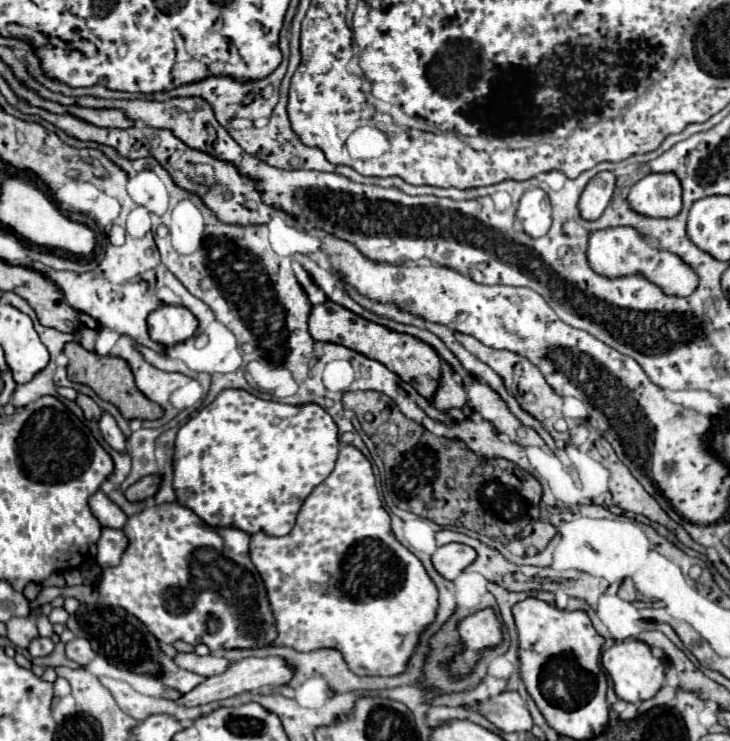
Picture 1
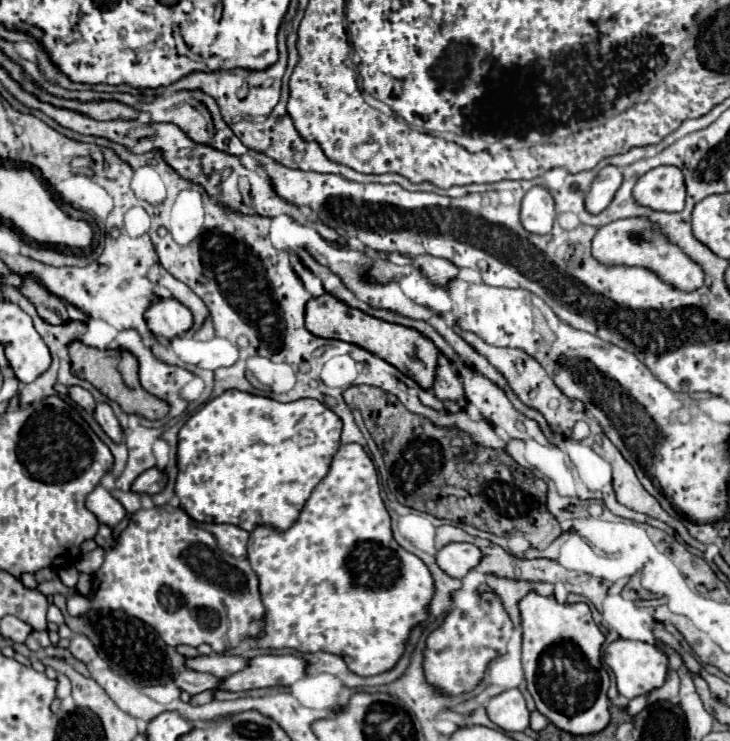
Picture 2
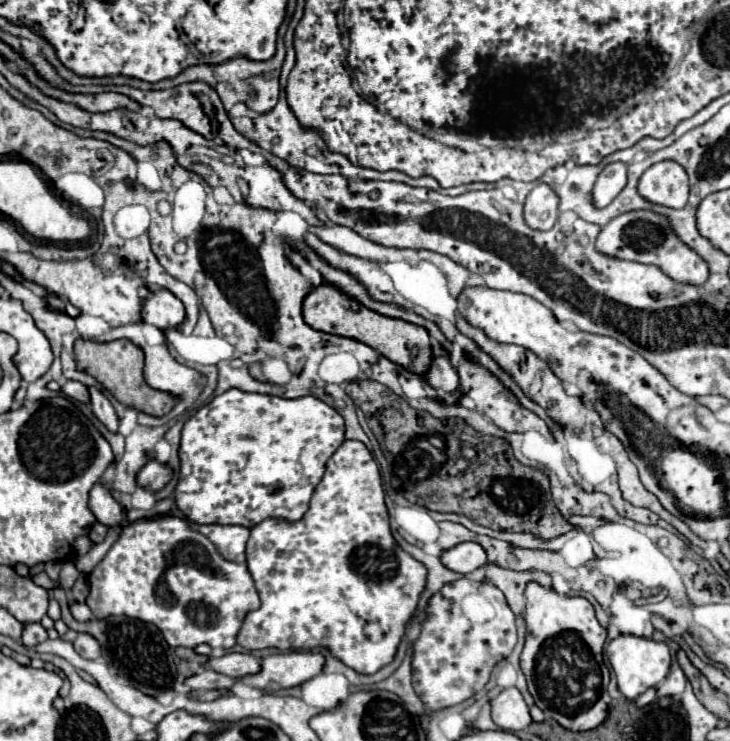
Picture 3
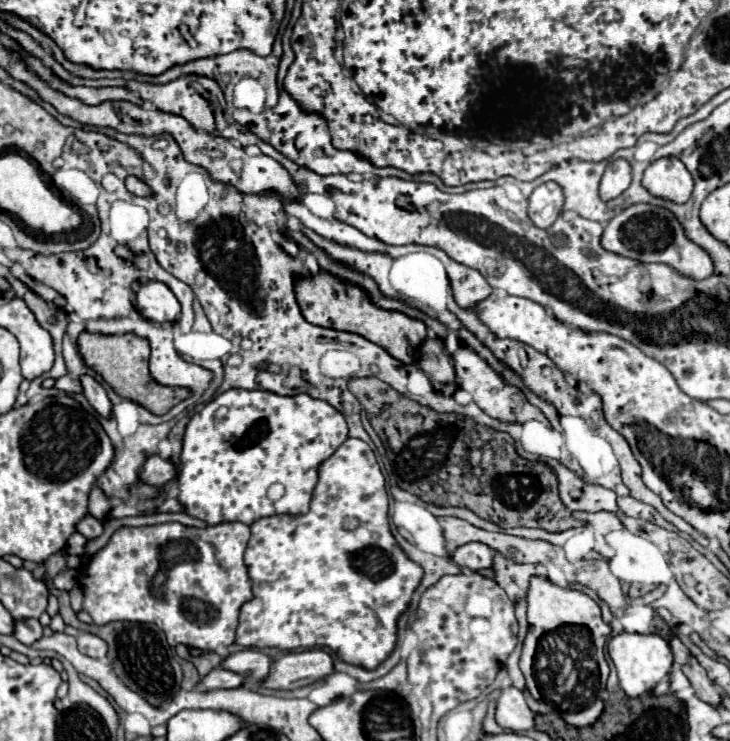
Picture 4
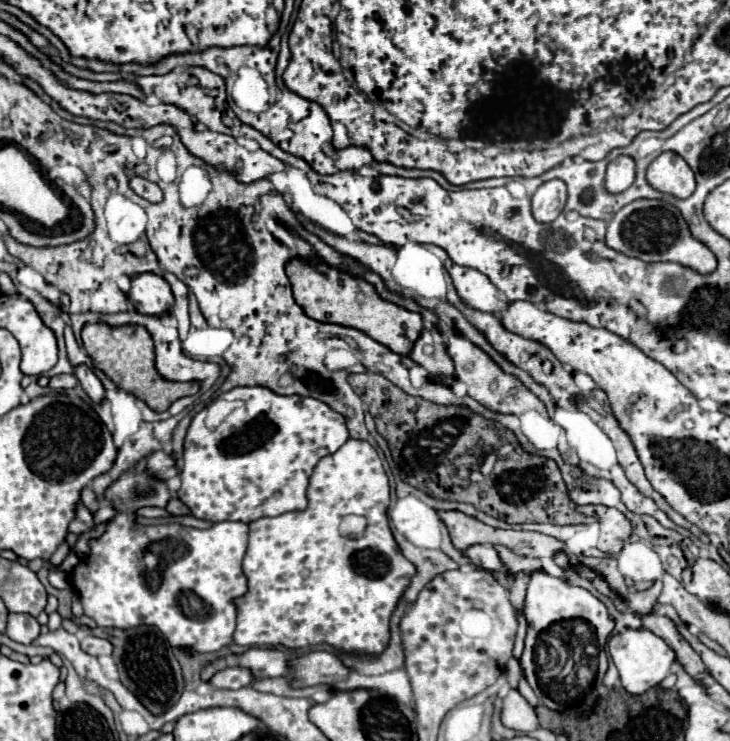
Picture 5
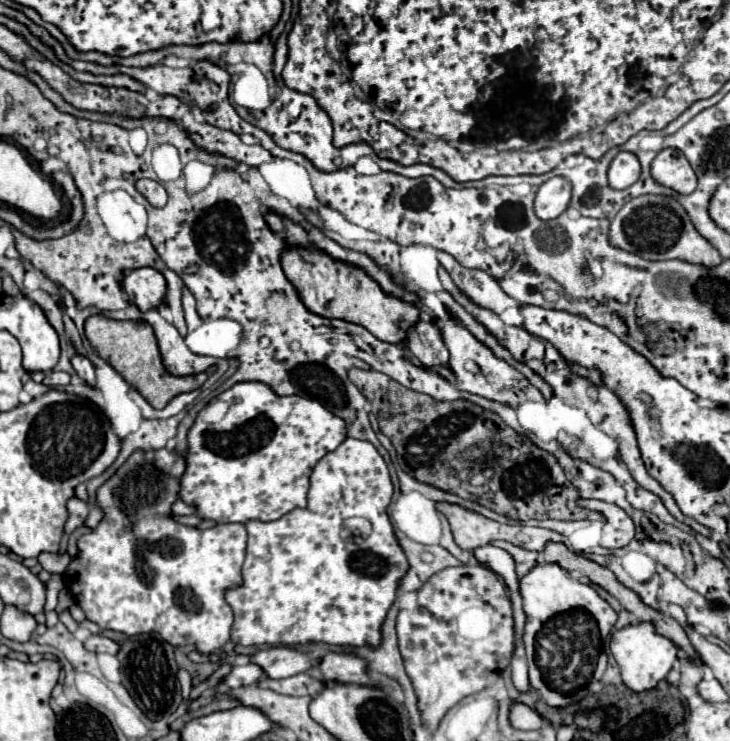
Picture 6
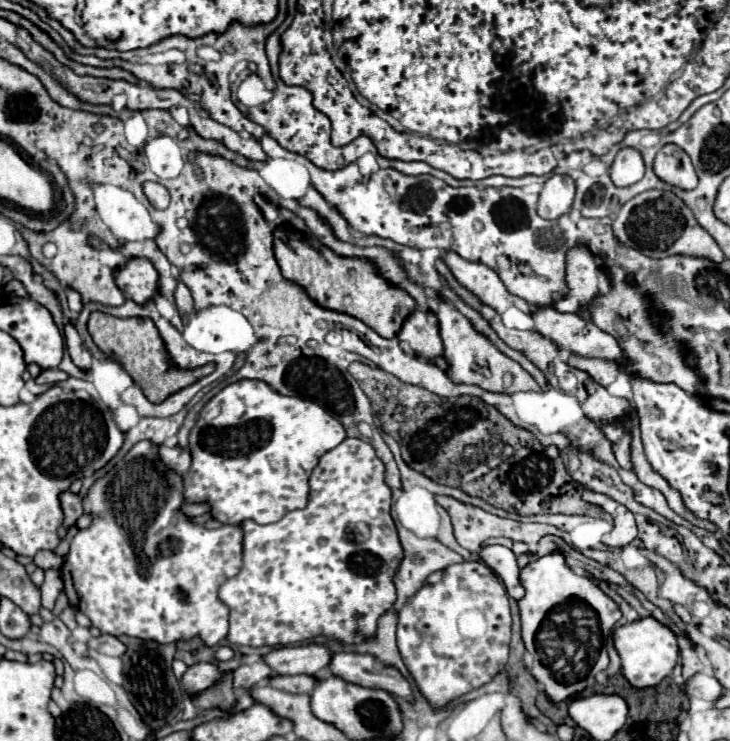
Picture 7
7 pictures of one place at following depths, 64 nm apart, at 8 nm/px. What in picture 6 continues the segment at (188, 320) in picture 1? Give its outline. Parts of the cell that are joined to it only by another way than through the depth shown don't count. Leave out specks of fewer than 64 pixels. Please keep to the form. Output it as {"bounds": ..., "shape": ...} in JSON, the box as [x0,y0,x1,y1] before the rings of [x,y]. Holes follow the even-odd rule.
{"bounds":[122,266,166,312],"shape":[[[142,266],[142,268],[128,270],[124,274],[122,290],[128,294],[130,302],[144,312],[150,308],[158,308],[164,302],[166,280],[158,270],[150,266]]]}

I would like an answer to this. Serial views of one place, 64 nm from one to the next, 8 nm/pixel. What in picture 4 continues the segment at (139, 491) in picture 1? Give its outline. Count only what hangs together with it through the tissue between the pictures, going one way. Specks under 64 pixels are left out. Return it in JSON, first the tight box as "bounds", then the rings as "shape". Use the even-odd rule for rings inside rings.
{"bounds":[140,456,176,486],"shape":[[[150,456],[144,466],[142,466],[142,474],[140,480],[146,484],[154,484],[154,486],[164,486],[166,482],[170,482],[176,476],[176,466],[170,460],[156,456]]]}

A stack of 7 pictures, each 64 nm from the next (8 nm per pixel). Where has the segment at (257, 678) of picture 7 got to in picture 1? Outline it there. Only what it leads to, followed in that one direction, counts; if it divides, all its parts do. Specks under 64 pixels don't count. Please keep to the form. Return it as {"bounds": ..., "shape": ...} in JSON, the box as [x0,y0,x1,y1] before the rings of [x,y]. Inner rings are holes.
{"bounds":[160,670,206,692],"shape":[[[174,670],[174,672],[164,672],[160,682],[170,686],[170,688],[176,688],[180,692],[190,692],[192,688],[196,688],[196,684],[202,684],[206,678],[200,676],[200,674],[194,674],[194,672],[188,672],[188,670]]]}

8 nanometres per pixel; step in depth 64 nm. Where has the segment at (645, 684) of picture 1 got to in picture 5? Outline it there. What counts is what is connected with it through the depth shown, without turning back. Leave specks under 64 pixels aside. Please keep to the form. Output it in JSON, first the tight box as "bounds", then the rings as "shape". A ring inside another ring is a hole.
{"bounds":[608,628,676,696],"shape":[[[626,628],[624,632],[614,634],[608,640],[608,650],[610,650],[610,656],[612,656],[618,672],[620,672],[622,686],[630,694],[636,694],[636,696],[644,694],[646,690],[654,688],[654,686],[658,686],[670,674],[670,666],[676,660],[674,650],[660,636],[652,634],[646,628],[638,628],[638,630]]]}

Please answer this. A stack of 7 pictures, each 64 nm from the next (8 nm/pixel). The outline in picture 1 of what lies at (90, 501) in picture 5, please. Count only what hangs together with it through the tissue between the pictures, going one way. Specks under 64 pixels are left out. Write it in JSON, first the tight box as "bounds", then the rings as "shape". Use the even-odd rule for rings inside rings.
{"bounds":[88,490,124,528],"shape":[[[98,490],[96,494],[90,496],[88,500],[88,506],[92,510],[92,514],[98,518],[98,522],[102,526],[108,526],[108,528],[122,528],[124,526],[124,516],[122,516],[122,510],[102,492]]]}

